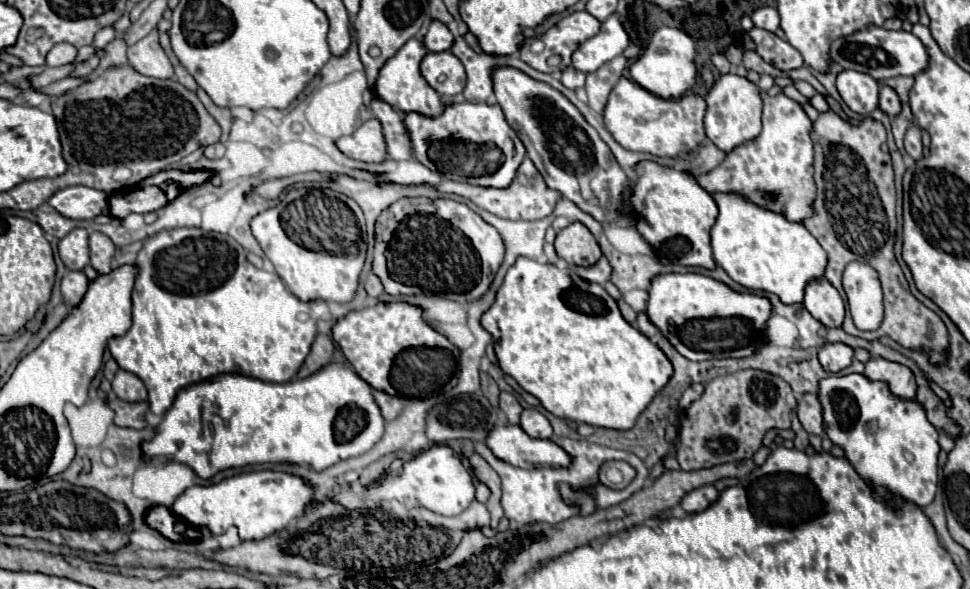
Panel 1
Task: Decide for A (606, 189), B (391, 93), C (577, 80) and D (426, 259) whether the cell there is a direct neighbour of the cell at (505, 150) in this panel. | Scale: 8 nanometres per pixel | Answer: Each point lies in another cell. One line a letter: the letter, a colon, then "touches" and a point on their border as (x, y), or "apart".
A: touches (512, 128)
B: touches (427, 115)
C: apart
D: apart

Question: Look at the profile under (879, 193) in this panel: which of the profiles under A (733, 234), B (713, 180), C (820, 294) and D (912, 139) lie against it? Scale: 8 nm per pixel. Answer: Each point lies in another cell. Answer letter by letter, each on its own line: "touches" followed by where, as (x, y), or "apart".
A: touches (818, 244)
B: touches (812, 173)
C: touches (832, 284)
D: apart

